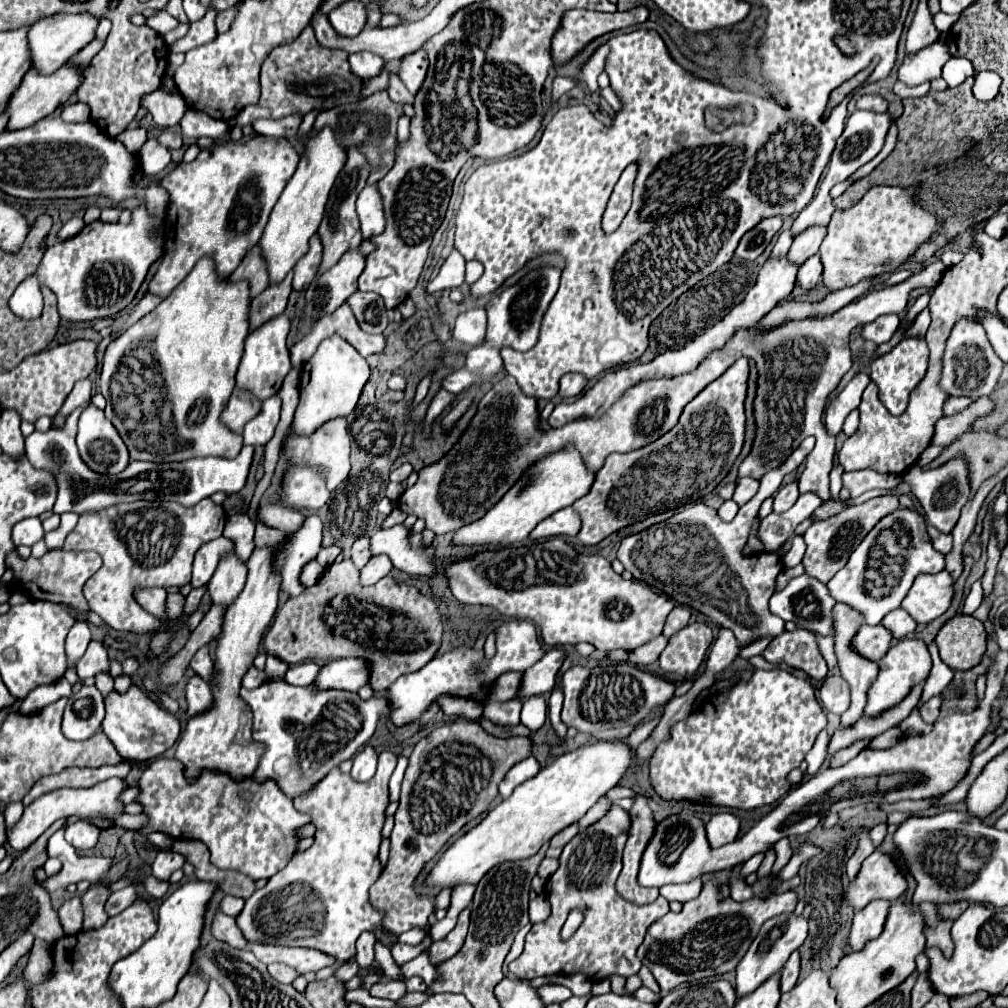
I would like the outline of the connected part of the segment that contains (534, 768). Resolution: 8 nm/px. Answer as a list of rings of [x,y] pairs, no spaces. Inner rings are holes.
[[[528,757],[524,761],[520,761],[518,765],[514,765],[508,773],[506,779],[500,783],[500,795],[506,799],[520,783],[528,781],[530,777],[534,777],[540,771],[540,763],[534,757]]]

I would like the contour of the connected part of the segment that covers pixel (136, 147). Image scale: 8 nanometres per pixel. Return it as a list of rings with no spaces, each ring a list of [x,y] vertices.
[[[136,127],[134,129],[126,129],[126,131],[122,131],[120,135],[116,135],[116,137],[114,137],[114,141],[120,141],[120,143],[128,149],[128,153],[138,155],[138,151],[140,151],[142,143],[145,143],[147,138],[146,129]]]

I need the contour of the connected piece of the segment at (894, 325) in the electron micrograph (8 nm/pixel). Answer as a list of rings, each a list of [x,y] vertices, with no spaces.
[[[882,315],[876,321],[864,325],[862,335],[864,335],[864,339],[880,345],[880,343],[890,341],[890,337],[898,329],[898,325],[900,325],[900,317],[898,315]]]

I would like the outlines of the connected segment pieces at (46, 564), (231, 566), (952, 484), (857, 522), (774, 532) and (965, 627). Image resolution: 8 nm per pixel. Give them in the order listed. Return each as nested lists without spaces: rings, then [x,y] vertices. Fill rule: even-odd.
[[[12,549],[6,557],[6,567],[14,571],[14,581],[16,585],[30,595],[30,599],[42,599],[50,603],[60,603],[70,607],[76,613],[76,621],[88,621],[88,603],[82,595],[84,583],[100,569],[102,559],[96,551],[64,551],[64,549],[54,549],[48,551],[42,559],[22,559],[16,549]]]
[[[236,553],[224,555],[208,585],[212,603],[230,605],[236,599],[236,593],[240,593],[240,589],[244,587],[246,573],[246,565],[236,557]]]
[[[950,461],[948,465],[942,465],[938,469],[928,469],[928,471],[922,471],[918,465],[914,465],[912,469],[908,469],[908,473],[902,475],[902,479],[910,483],[910,489],[920,501],[928,523],[936,527],[940,533],[952,533],[960,517],[960,509],[970,497],[968,473],[964,473],[964,465],[960,465],[960,461]]]
[[[876,497],[876,499],[870,499],[862,505],[856,505],[856,507],[848,507],[844,509],[840,515],[836,517],[830,517],[830,519],[824,519],[824,521],[816,521],[808,527],[808,531],[804,533],[804,541],[806,541],[806,553],[804,553],[804,567],[806,567],[806,573],[810,577],[816,577],[818,581],[824,581],[828,583],[836,571],[840,571],[852,549],[856,545],[860,545],[862,537],[866,537],[872,527],[886,515],[890,515],[892,511],[896,511],[900,505],[898,505],[898,497]]]
[[[804,493],[788,511],[770,513],[766,519],[762,519],[756,533],[762,543],[762,551],[774,553],[818,505],[822,505],[822,501],[814,493]]]
[[[954,615],[936,635],[940,659],[956,671],[976,667],[986,653],[986,629],[976,617]]]

